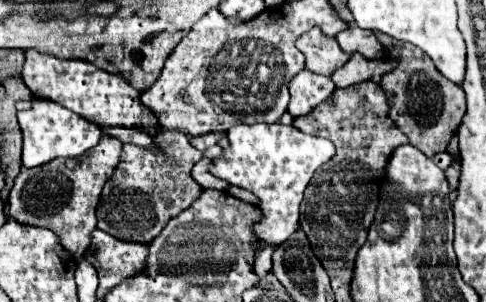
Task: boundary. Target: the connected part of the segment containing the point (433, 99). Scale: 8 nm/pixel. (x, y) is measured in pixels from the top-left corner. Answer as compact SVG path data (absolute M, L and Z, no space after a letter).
M376 31L376 37L380 39L380 43L384 45L386 53L394 59L398 59L398 67L392 71L392 73L386 73L382 77L382 89L390 101L390 117L392 121L396 123L396 127L408 137L410 145L418 147L422 153L426 155L434 155L434 153L440 153L440 151L446 151L452 135L456 133L458 125L460 125L460 119L464 115L464 91L462 87L456 87L452 81L444 79L440 75L440 71L434 67L432 59L428 59L428 55L424 51L420 51L418 47L414 47L412 43L404 43L404 41L396 41L396 39L388 39L388 35L378 35Z

